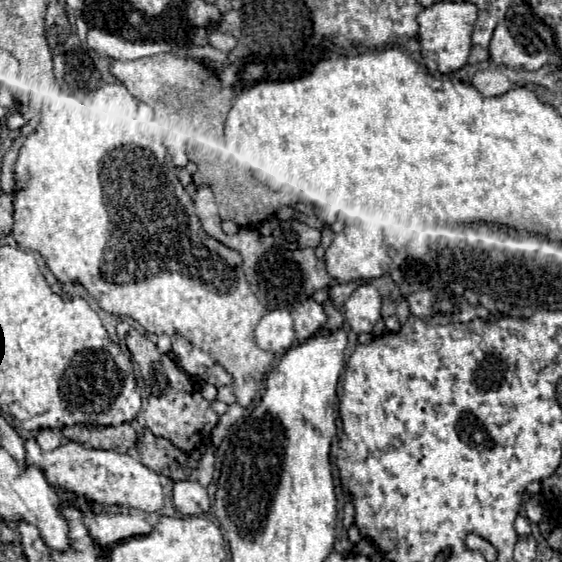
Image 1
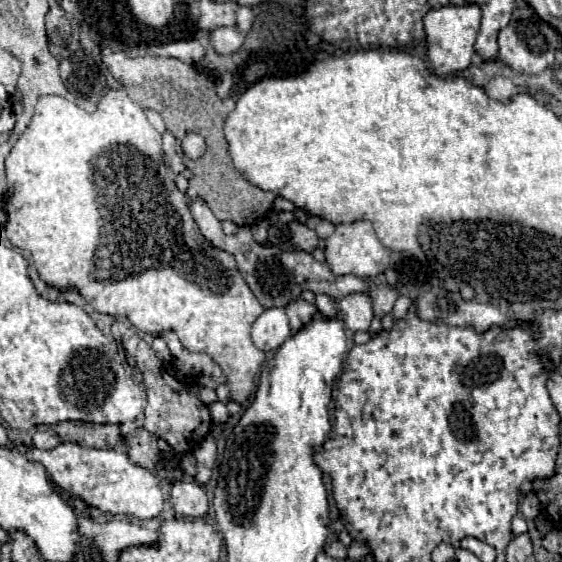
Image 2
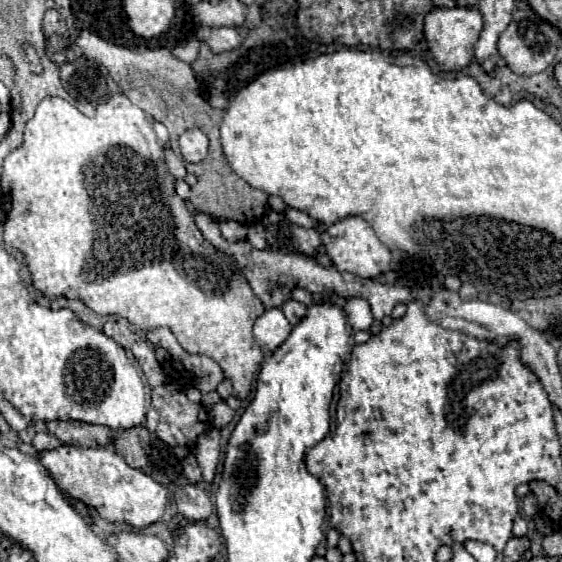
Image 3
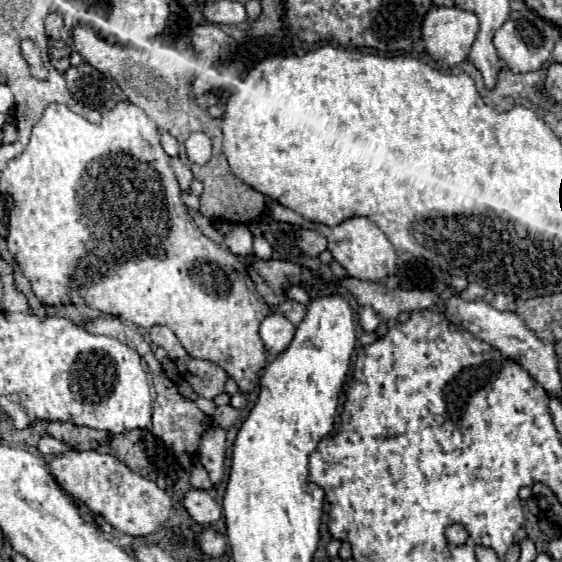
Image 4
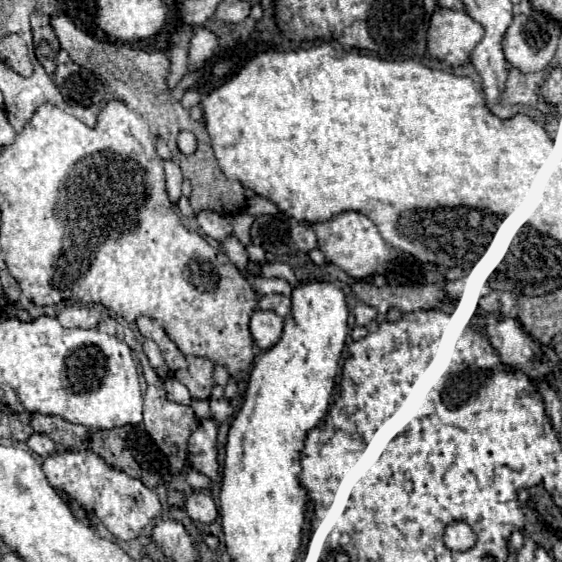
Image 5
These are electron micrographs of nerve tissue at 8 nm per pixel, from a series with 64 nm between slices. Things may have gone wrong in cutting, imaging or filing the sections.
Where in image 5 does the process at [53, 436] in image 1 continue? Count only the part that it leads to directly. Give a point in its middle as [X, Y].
[41, 445]

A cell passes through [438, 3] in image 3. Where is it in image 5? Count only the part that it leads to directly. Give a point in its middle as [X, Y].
[447, 0]

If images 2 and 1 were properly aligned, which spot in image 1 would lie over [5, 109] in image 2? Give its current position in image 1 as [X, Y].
[10, 110]

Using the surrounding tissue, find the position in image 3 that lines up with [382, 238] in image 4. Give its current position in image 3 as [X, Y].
[377, 236]

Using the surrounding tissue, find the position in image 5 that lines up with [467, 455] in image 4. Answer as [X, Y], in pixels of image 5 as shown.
[468, 456]

